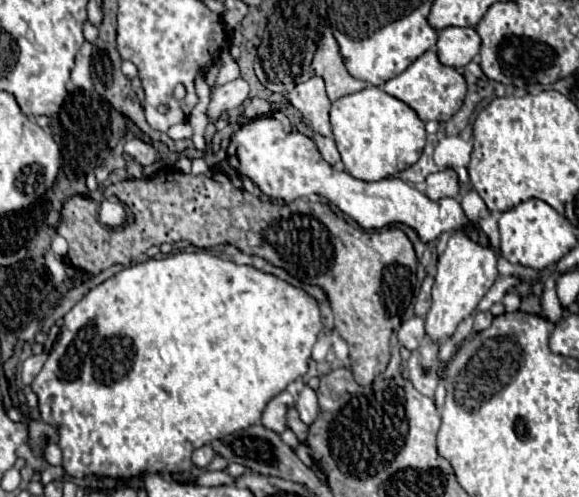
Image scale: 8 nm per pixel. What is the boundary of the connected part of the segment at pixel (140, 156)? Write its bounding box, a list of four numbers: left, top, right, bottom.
[124,139,156,167]

